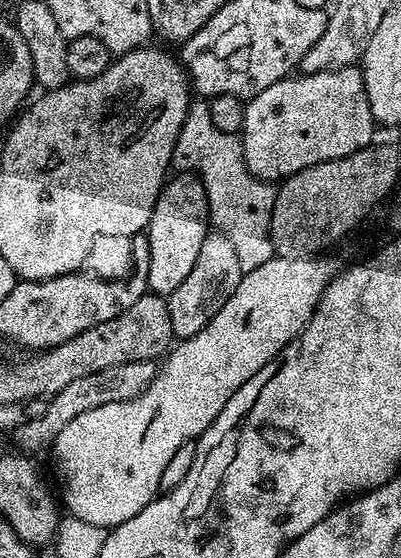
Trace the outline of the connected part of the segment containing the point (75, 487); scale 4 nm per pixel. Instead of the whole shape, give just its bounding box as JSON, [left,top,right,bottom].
[51,255,335,530]

